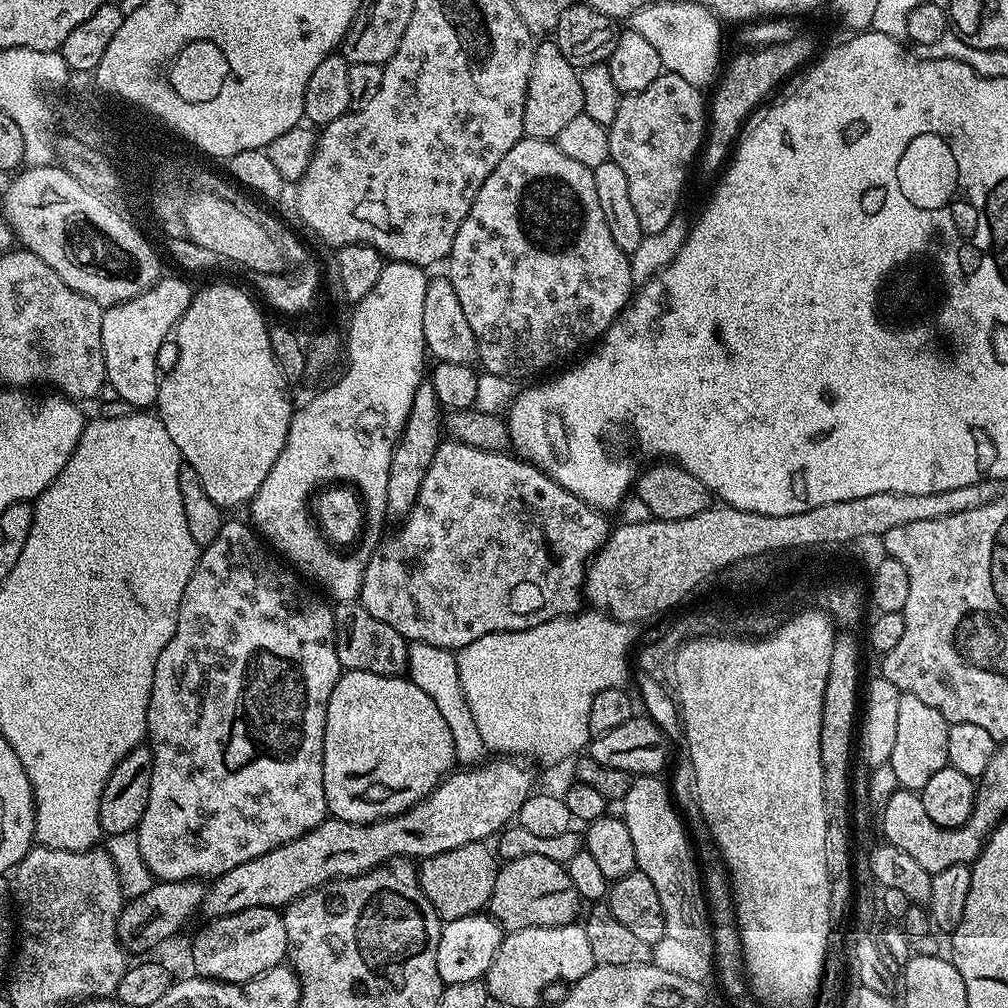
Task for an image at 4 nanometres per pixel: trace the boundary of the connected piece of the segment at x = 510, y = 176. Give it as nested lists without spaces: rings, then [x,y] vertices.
[[[520,140],[508,151],[506,158],[502,158],[502,162],[494,166],[490,178],[486,178],[486,182],[482,182],[478,190],[470,206],[470,214],[466,214],[462,226],[458,226],[458,234],[454,234],[454,246],[446,261],[446,267],[448,281],[458,293],[458,302],[462,302],[466,322],[470,322],[470,330],[476,339],[476,355],[479,363],[484,363],[483,371],[507,378],[536,376],[539,372],[554,367],[559,360],[574,355],[583,344],[591,345],[599,341],[605,330],[629,307],[634,295],[629,253],[618,250],[618,246],[614,246],[614,238],[610,238],[610,226],[602,214],[602,206],[598,206],[592,169],[566,158],[566,154],[562,154],[562,150],[558,150],[550,140]]]

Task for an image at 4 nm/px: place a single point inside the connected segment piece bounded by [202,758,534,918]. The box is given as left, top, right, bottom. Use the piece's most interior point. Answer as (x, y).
(479, 801)

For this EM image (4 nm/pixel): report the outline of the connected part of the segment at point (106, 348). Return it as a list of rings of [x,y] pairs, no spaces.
[[[165,275],[134,298],[103,309],[102,354],[106,380],[118,390],[120,399],[133,410],[148,410],[156,403],[161,377],[156,376],[156,359],[164,348],[164,339],[173,335],[176,323],[186,314],[194,295],[184,280]]]

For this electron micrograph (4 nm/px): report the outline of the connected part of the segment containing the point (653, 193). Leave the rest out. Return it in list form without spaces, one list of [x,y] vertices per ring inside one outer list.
[[[661,72],[646,90],[629,92],[621,99],[618,115],[614,122],[607,125],[610,142],[610,159],[626,173],[626,183],[630,189],[630,203],[638,213],[638,223],[642,225],[644,235],[657,235],[669,225],[676,213],[681,211],[680,195],[684,192],[684,183],[688,180],[688,167],[697,159],[706,140],[706,96],[699,88],[690,86],[686,78],[673,72]]]

